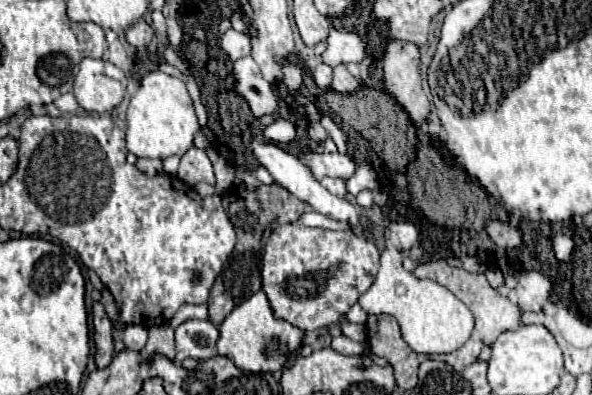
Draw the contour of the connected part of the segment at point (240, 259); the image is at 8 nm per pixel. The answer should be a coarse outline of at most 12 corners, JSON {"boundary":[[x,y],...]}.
{"boundary":[[280,184],[226,192],[238,242],[222,272],[228,294],[210,294],[222,320],[262,288],[262,236],[306,204]]}

